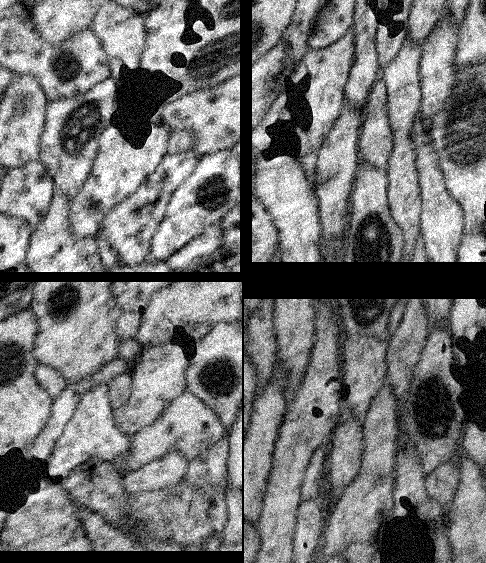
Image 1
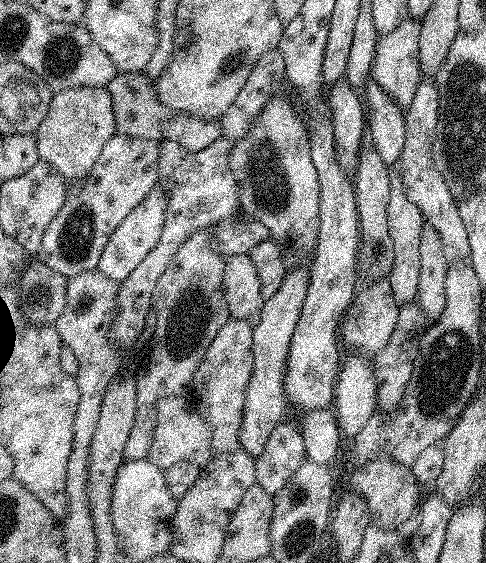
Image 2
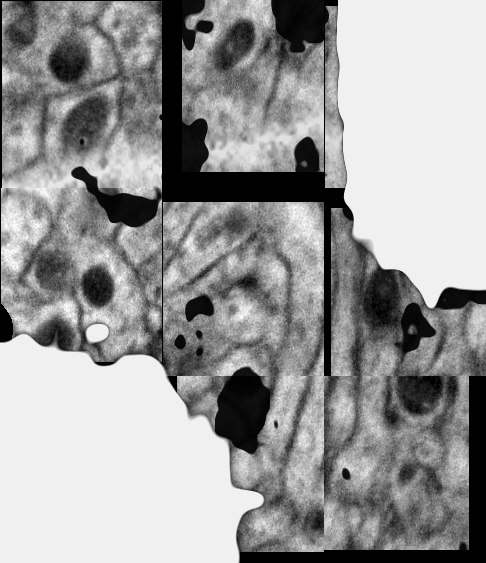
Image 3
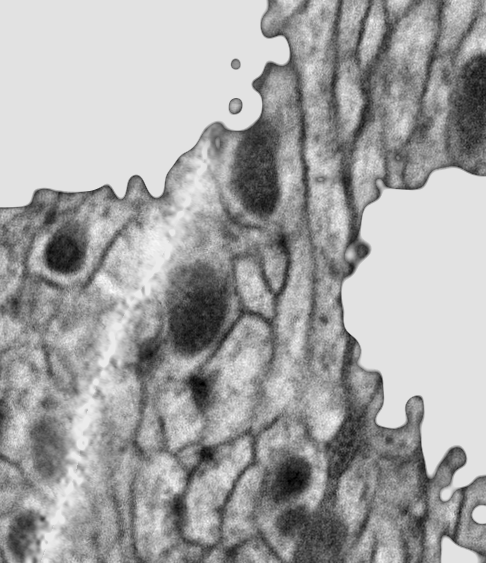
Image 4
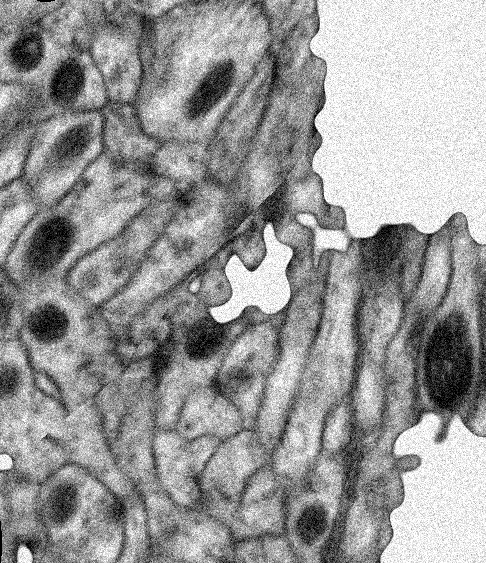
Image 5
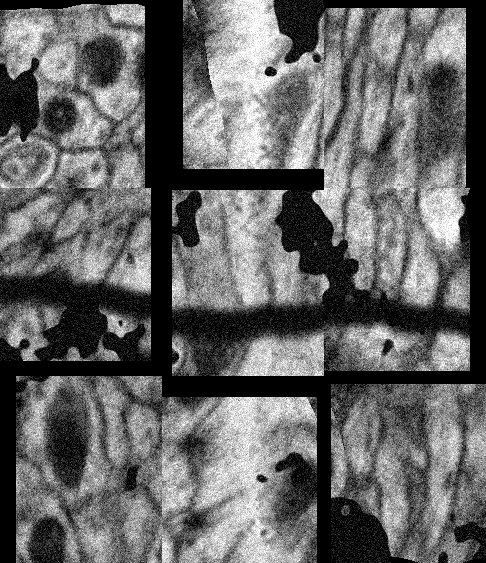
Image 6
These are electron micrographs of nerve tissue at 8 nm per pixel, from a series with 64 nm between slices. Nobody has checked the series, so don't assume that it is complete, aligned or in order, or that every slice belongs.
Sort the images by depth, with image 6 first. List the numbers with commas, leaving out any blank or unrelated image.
6, 4, 2, 5, 3, 1

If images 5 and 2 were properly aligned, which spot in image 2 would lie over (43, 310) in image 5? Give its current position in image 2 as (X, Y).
(80, 291)

